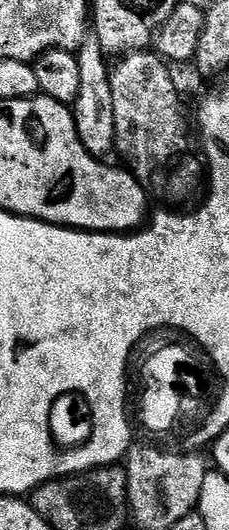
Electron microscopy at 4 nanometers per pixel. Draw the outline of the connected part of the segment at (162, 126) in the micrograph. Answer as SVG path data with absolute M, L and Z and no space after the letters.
M150 49L131 51L113 64L110 84L112 85L112 109L116 112L114 146L117 154L120 153L126 158L125 166L133 171L135 177L148 188L153 198L155 195L156 198L163 199L166 202L163 204L166 205L182 205L178 203L190 202L193 204L204 191L204 159L196 146L191 120L190 123L186 120L186 111L182 108L178 87L174 84L169 69L171 70L167 60Z

